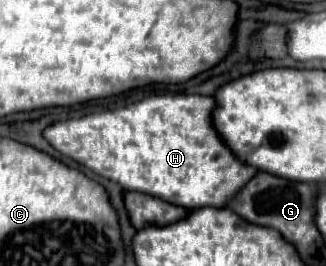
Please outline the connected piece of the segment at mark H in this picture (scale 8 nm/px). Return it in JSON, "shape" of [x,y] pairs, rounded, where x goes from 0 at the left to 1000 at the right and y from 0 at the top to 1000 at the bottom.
{"shape":[[[494,353],[457,361],[377,406],[316,414],[248,444],[181,451],[132,489],[138,526],[193,586],[267,624],[279,647],[371,692],[383,714],[414,714],[494,744],[521,767],[561,774],[577,789],[660,774],[678,782],[690,759],[752,699],[758,669],[788,654],[782,632],[745,624],[709,564],[696,564],[647,474],[647,414],[660,376],[610,353]]]}

